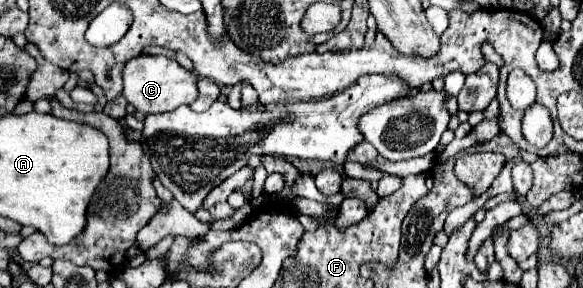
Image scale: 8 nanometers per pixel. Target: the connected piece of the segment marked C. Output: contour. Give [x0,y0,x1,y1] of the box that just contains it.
[123,55,199,113]

